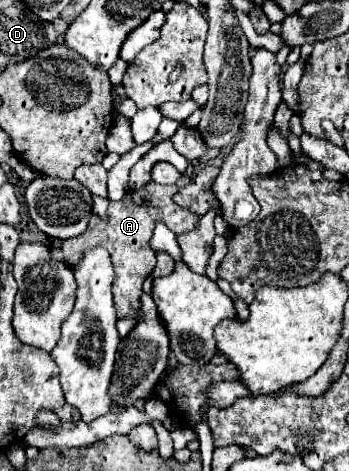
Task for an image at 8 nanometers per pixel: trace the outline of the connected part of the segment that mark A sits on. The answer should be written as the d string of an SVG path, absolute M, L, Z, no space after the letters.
M149 181L141 189L127 191L125 197L117 203L109 203L109 219L101 219L99 215L91 213L89 227L79 237L73 237L69 241L63 241L63 259L67 265L77 265L83 251L91 247L105 247L111 255L113 267L115 267L115 281L113 281L113 301L117 309L117 317L141 317L141 295L143 295L143 281L151 275L151 271L157 265L157 255L149 247L149 239L153 235L153 227L161 221L165 223L175 235L183 235L189 231L195 231L199 225L199 215L179 207L173 201L173 195L179 191L177 185L159 185L155 181Z

